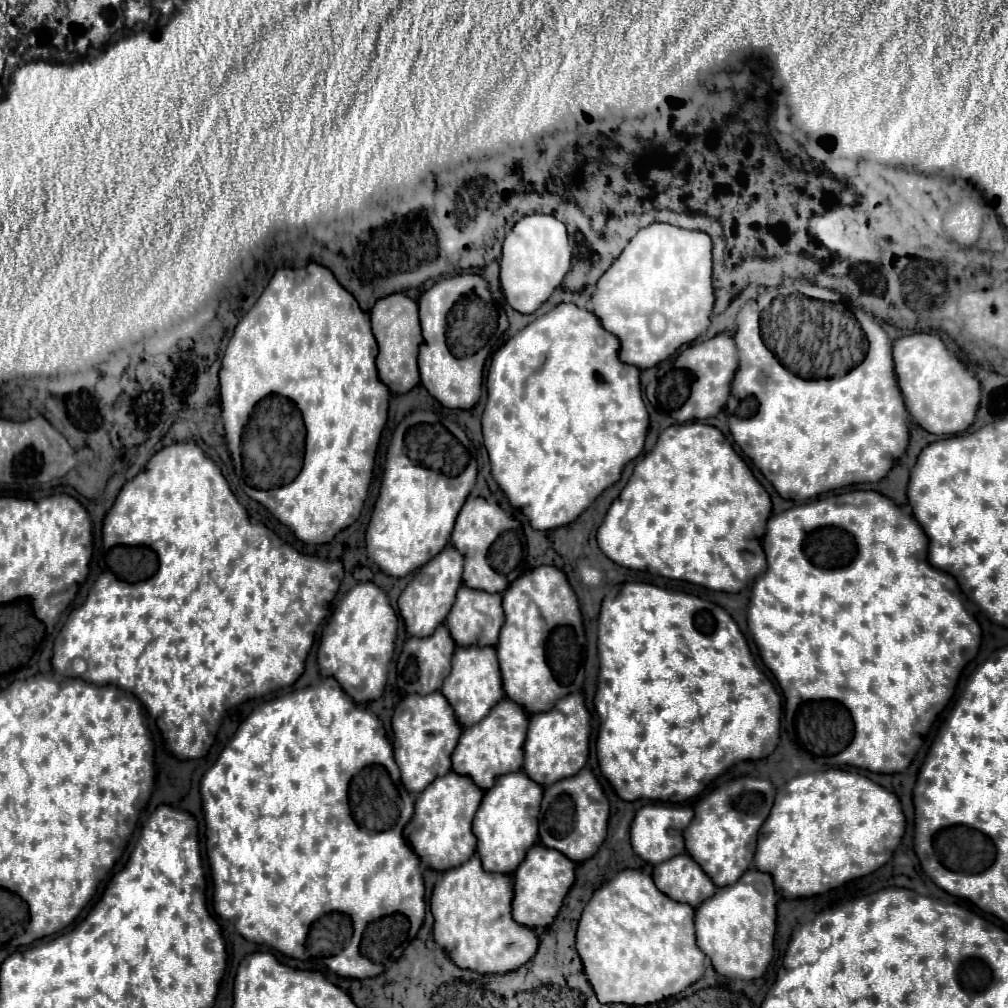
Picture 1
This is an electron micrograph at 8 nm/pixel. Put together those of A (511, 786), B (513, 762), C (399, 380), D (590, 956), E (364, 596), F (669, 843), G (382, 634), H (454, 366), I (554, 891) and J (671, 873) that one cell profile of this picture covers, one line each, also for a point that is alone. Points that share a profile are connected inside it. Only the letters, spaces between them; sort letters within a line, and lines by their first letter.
A
B
C
D
E G
F
H
I
J

